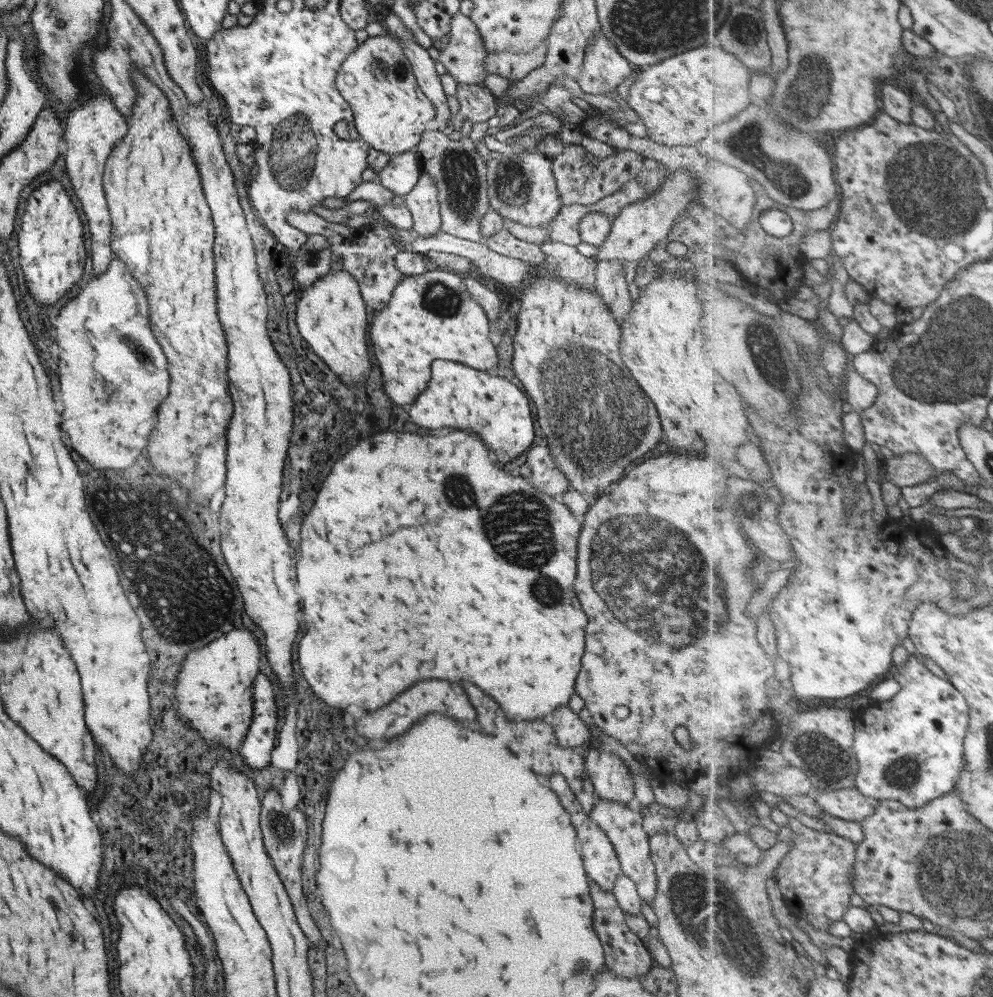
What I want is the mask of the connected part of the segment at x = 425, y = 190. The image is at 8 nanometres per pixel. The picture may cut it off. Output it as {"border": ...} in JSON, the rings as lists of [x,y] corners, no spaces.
{"border":[[[421,173],[414,188],[405,195],[405,205],[413,219],[413,229],[423,237],[429,237],[441,230],[438,189],[428,173]]]}

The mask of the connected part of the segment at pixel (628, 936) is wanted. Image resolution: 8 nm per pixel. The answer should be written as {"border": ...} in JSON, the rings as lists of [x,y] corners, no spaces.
{"border":[[[589,878],[590,896],[594,903],[593,927],[600,939],[604,962],[607,970],[615,972],[616,976],[622,978],[635,978],[645,975],[652,966],[654,960],[650,957],[647,947],[640,938],[626,925],[624,921],[623,908],[617,903],[613,891],[605,891],[596,881]]]}

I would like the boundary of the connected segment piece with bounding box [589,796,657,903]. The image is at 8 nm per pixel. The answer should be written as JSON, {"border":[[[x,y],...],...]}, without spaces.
{"border":[[[596,796],[589,817],[612,840],[611,843],[620,861],[621,870],[636,885],[641,900],[652,903],[657,891],[657,874],[655,864],[651,859],[649,835],[643,829],[643,816],[641,813],[634,812],[619,802],[600,799]]]}

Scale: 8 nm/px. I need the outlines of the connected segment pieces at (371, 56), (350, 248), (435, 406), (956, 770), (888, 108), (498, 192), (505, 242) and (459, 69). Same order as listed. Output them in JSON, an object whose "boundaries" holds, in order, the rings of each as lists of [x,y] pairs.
{"boundaries":[[[[391,33],[368,37],[366,41],[358,44],[354,52],[341,64],[335,82],[337,90],[354,114],[353,124],[360,137],[368,143],[369,148],[390,156],[412,151],[420,143],[426,124],[434,120],[437,114],[434,104],[422,93],[416,81],[400,40]]],[[[290,212],[288,222],[308,235],[321,234],[328,239],[332,249],[331,270],[348,271],[354,276],[368,312],[376,312],[385,307],[396,285],[405,276],[394,262],[395,254],[402,251],[402,247],[397,244],[390,223],[378,219],[370,225],[354,228],[342,223],[327,222],[313,212]]],[[[436,359],[432,362],[432,378],[424,394],[410,406],[408,414],[414,424],[430,428],[462,428],[481,436],[483,443],[498,454],[502,465],[529,450],[534,440],[534,420],[530,411],[531,400],[524,392],[504,378],[486,371],[465,366],[463,363]]],[[[914,655],[905,666],[898,666],[893,677],[900,682],[901,691],[890,701],[881,702],[878,708],[869,708],[862,714],[863,725],[857,730],[851,753],[857,758],[860,768],[855,784],[862,793],[877,802],[897,800],[910,808],[922,808],[932,800],[952,792],[962,779],[966,764],[964,750],[967,750],[967,734],[971,728],[971,710],[966,696],[951,680],[936,676],[925,662]]],[[[892,84],[882,86],[880,91],[880,101],[882,111],[902,124],[914,124],[914,93],[904,92]]],[[[542,152],[497,156],[497,163],[489,170],[490,178],[487,181],[490,208],[497,211],[503,220],[516,221],[525,227],[545,228],[548,223],[551,224],[562,208],[551,163],[552,159]]],[[[502,227],[494,235],[487,237],[484,243],[490,250],[494,250],[502,256],[526,261],[534,266],[544,263],[544,253],[538,244],[516,238],[506,227]]],[[[457,12],[451,20],[450,39],[437,57],[458,84],[474,85],[486,78],[489,52],[483,45],[480,31],[473,20]]]]}

